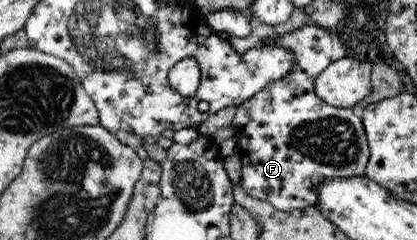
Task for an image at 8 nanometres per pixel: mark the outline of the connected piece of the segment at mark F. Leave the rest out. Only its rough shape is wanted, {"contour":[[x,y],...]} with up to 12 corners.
{"contour":[[276,36],[290,71],[238,105],[240,184],[280,211],[324,178],[366,176],[359,112],[314,82],[348,50]]}

